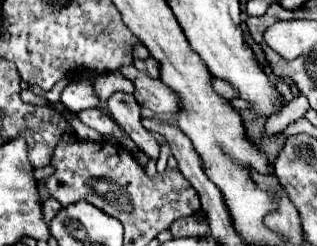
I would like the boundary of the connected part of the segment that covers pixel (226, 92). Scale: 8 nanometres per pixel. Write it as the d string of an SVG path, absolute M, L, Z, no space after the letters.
M212 78L212 88L214 88L222 98L226 98L226 100L230 100L230 98L236 96L234 88L232 88L230 84L226 84L224 80L220 80L220 78Z

